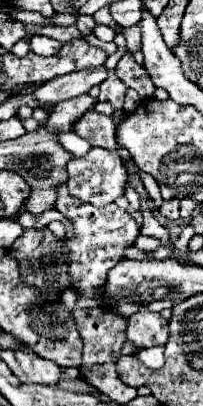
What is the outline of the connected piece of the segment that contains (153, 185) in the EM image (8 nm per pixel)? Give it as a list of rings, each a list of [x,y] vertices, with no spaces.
[[[141,173],[141,181],[143,181],[143,185],[145,185],[149,197],[155,201],[155,207],[159,207],[159,203],[161,203],[163,199],[161,199],[161,191],[159,191],[157,181],[155,181],[151,175],[147,175],[147,173]]]

